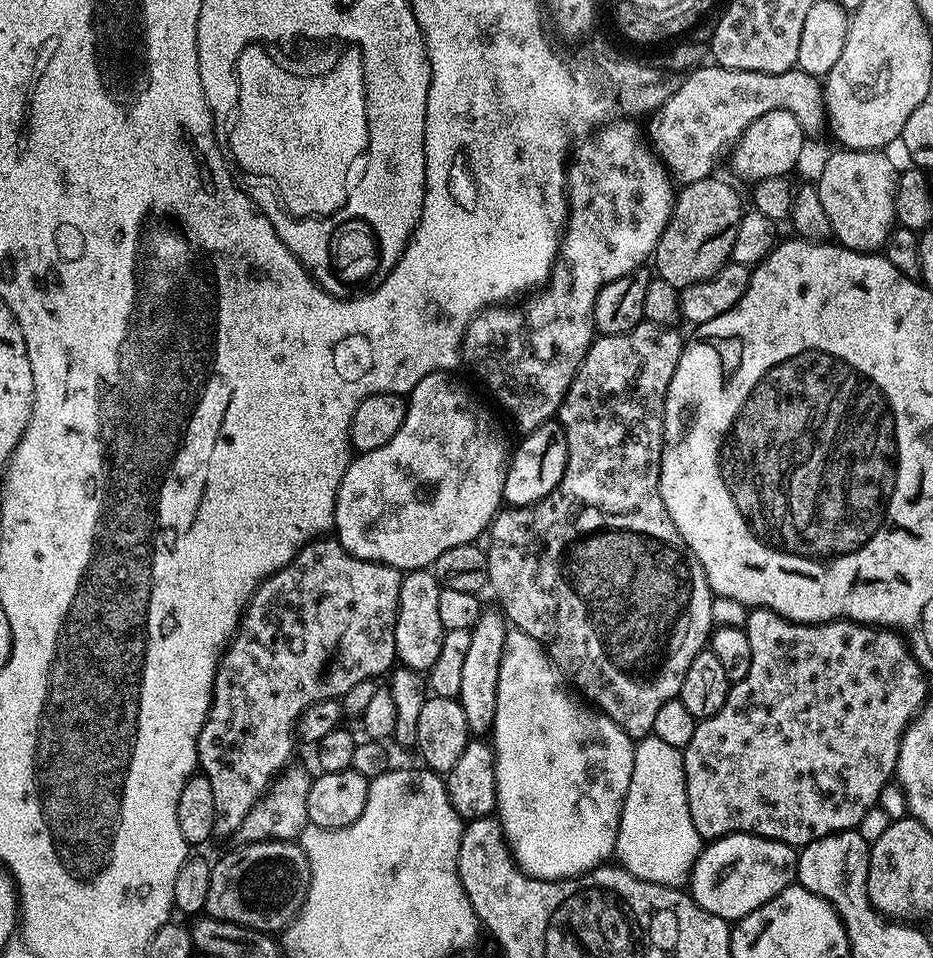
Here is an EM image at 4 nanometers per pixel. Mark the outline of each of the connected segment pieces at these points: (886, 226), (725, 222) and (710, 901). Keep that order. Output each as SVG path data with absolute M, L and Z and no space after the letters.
M839 150L824 164L820 172L818 191L822 210L832 227L832 236L843 247L853 252L875 253L883 249L888 242L888 235L892 233L896 219L896 185L898 183L898 168L884 157L880 150Z
M710 175L705 180L695 180L675 193L666 230L662 230L662 238L658 238L655 275L678 290L711 280L732 260L732 247L742 215L740 196L726 181L716 179Z
M732 832L728 836L721 836L713 840L701 851L700 858L692 867L690 881L690 895L703 906L707 912L713 912L726 922L735 922L750 914L758 906L762 906L786 886L786 880L780 875L791 869L797 863L798 852L793 845L787 844L784 840L772 840L763 834L756 832Z

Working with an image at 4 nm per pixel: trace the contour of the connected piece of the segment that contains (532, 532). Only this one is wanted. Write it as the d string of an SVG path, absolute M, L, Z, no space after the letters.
M641 322L634 330L630 330L626 334L614 334L613 336L600 336L599 338L593 339L592 345L589 346L588 352L584 355L584 361L578 366L578 370L574 374L574 378L570 382L570 386L566 390L564 395L564 401L560 403L560 410L558 413L558 423L564 428L564 433L566 434L566 446L568 447L568 457L566 458L566 470L562 474L562 478L558 482L558 486L550 494L546 494L540 500L536 501L535 504L526 504L523 506L508 506L503 509L497 515L496 519L492 521L490 525L490 531L492 533L492 541L490 542L490 548L487 550L488 557L488 581L490 588L496 591L496 596L500 599L500 604L504 607L502 609L503 615L507 617L509 621L513 620L515 627L522 632L529 632L529 634L534 637L539 644L543 644L548 655L552 657L552 662L555 667L559 668L561 673L569 681L572 680L581 688L584 693L582 693L583 699L585 701L591 702L599 711L603 712L604 715L608 716L614 721L618 727L625 732L627 736L632 737L633 741L638 741L644 739L646 736L652 735L652 727L654 726L654 718L658 714L658 709L661 708L662 702L667 700L675 700L679 697L680 687L682 682L686 678L686 670L690 670L690 662L694 662L694 658L702 651L705 651L706 645L709 643L710 637L714 631L714 626L702 626L702 622L706 620L706 614L704 618L698 618L698 626L692 626L688 628L688 632L684 632L682 638L678 638L678 648L674 648L676 652L672 652L670 656L662 656L662 640L654 640L654 628L682 628L682 622L684 618L688 616L688 604L690 604L690 592L692 592L692 584L694 584L694 578L692 574L686 574L686 572L680 572L678 568L678 562L682 562L686 559L686 549L684 547L684 540L678 534L678 526L674 526L674 522L670 518L670 514L666 510L666 506L662 502L660 497L660 470L659 467L654 463L654 453L658 448L658 441L662 436L662 421L664 418L664 396L668 393L668 387L670 382L674 378L674 370L678 366L680 361L680 351L684 349L685 341L680 340L680 336L676 333L676 330L672 328L662 328L659 324L649 324L647 322Z

